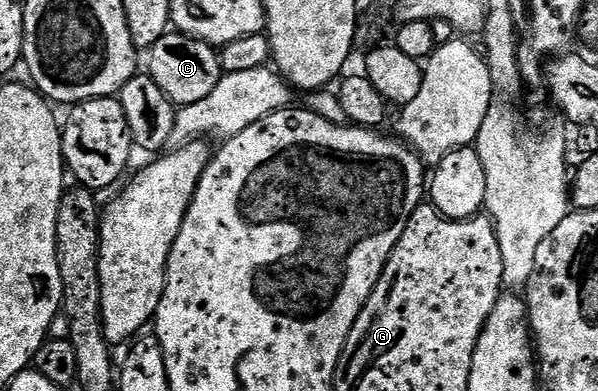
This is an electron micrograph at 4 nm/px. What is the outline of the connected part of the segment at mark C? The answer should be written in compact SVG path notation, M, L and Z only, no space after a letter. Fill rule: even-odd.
M169 33L162 36L153 47L147 48L148 67L147 74L166 93L166 97L177 108L194 105L194 101L202 101L202 97L210 97L214 85L218 85L222 74L220 57L217 48L203 43L193 35Z

